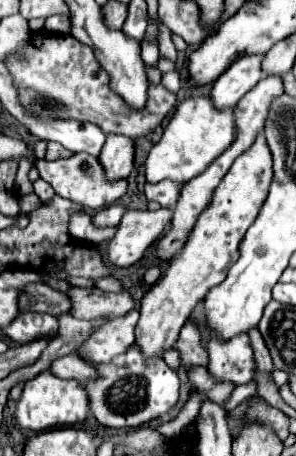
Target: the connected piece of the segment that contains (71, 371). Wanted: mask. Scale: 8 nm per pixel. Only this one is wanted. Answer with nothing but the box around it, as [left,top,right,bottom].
[48,354,96,382]

